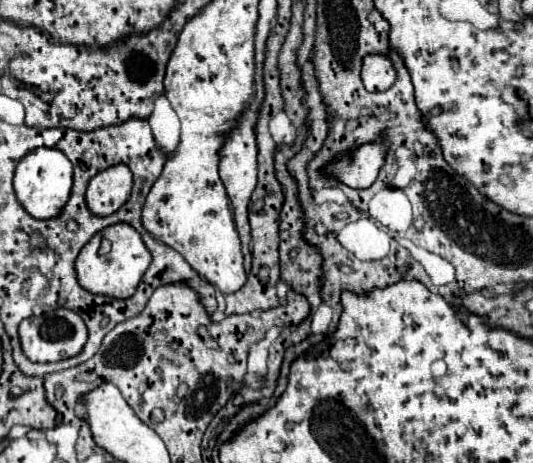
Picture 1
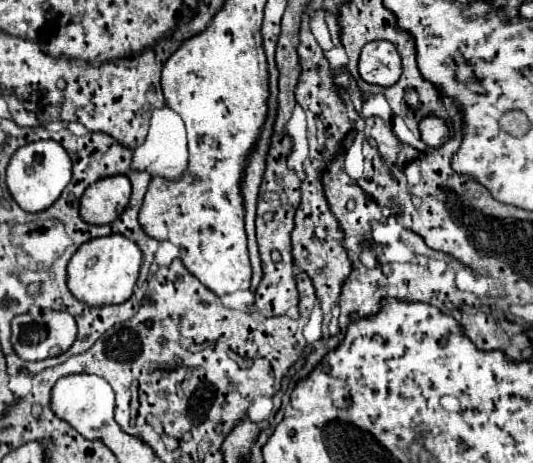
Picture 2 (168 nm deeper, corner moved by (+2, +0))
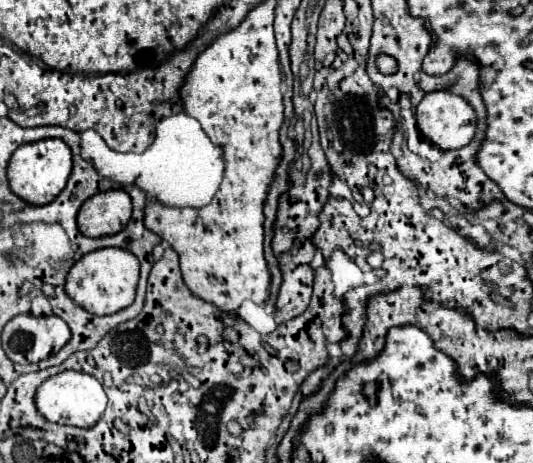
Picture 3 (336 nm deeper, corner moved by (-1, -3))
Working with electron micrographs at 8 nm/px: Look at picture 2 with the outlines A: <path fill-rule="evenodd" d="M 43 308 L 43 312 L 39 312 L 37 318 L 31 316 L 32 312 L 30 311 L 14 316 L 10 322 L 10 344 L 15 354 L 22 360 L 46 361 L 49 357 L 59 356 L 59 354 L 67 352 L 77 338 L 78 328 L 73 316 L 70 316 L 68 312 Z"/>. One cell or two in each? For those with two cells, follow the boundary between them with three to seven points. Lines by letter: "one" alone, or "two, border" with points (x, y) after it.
A: one

